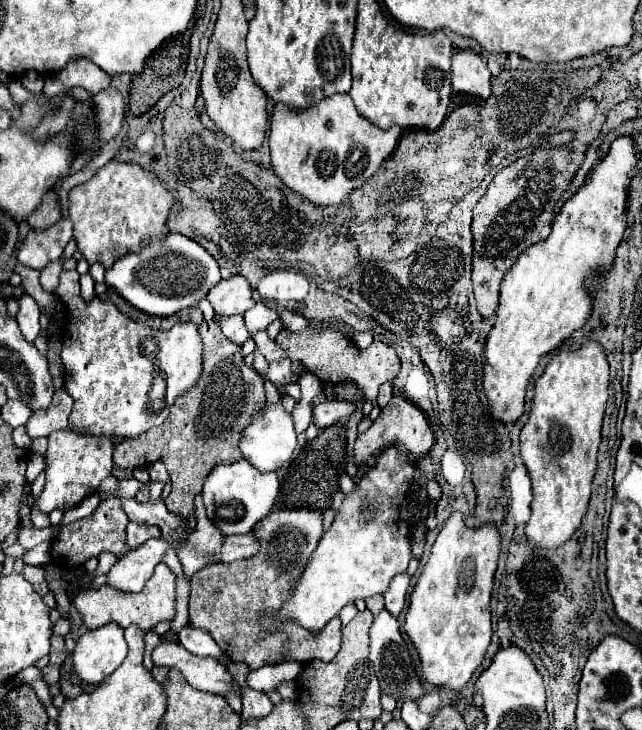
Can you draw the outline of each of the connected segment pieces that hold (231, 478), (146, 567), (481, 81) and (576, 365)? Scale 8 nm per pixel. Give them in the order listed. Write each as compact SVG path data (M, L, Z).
M244 458L232 464L218 464L210 470L202 488L206 514L224 534L246 534L258 520L270 514L278 486L276 472L258 472Z
M148 540L136 550L126 552L106 574L106 586L112 586L120 592L140 592L150 580L156 564L162 560L164 552L170 548L170 542Z
M458 50L452 56L452 90L472 94L482 100L490 98L490 72L476 52Z
M598 342L560 352L534 382L530 418L520 432L520 456L532 480L532 516L526 538L540 548L558 548L580 526L588 508L602 418L608 400L608 358Z

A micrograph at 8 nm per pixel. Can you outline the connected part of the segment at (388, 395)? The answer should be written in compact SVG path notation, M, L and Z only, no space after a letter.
M386 382L380 388L377 396L377 403L380 408L388 404L393 396L393 382Z

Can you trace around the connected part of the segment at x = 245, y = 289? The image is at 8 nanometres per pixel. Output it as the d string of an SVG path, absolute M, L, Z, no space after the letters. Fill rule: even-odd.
M232 276L216 284L206 296L218 316L238 316L254 306L250 286L246 278Z

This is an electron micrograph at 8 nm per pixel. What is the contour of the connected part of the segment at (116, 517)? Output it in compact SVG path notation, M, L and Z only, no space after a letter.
M106 498L100 502L96 512L90 514L88 518L62 526L60 534L56 536L56 540L52 544L52 562L58 566L62 566L62 562L70 564L70 566L82 566L88 558L98 556L100 552L122 554L122 550L126 546L126 526L128 526L128 516L122 512L120 500Z

